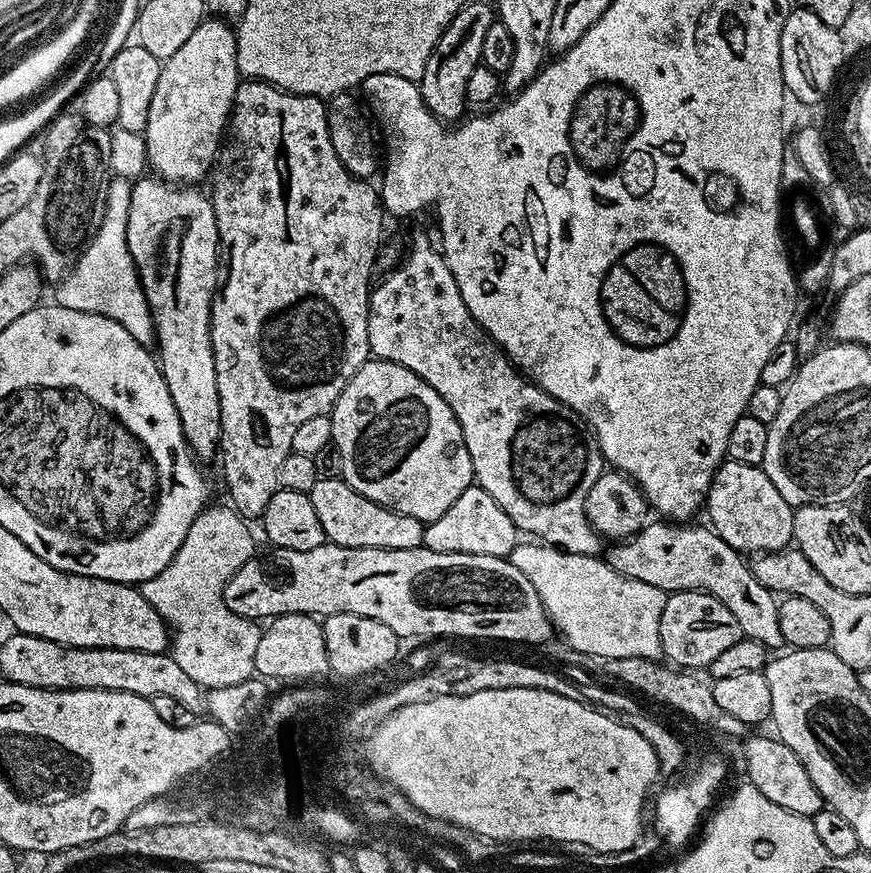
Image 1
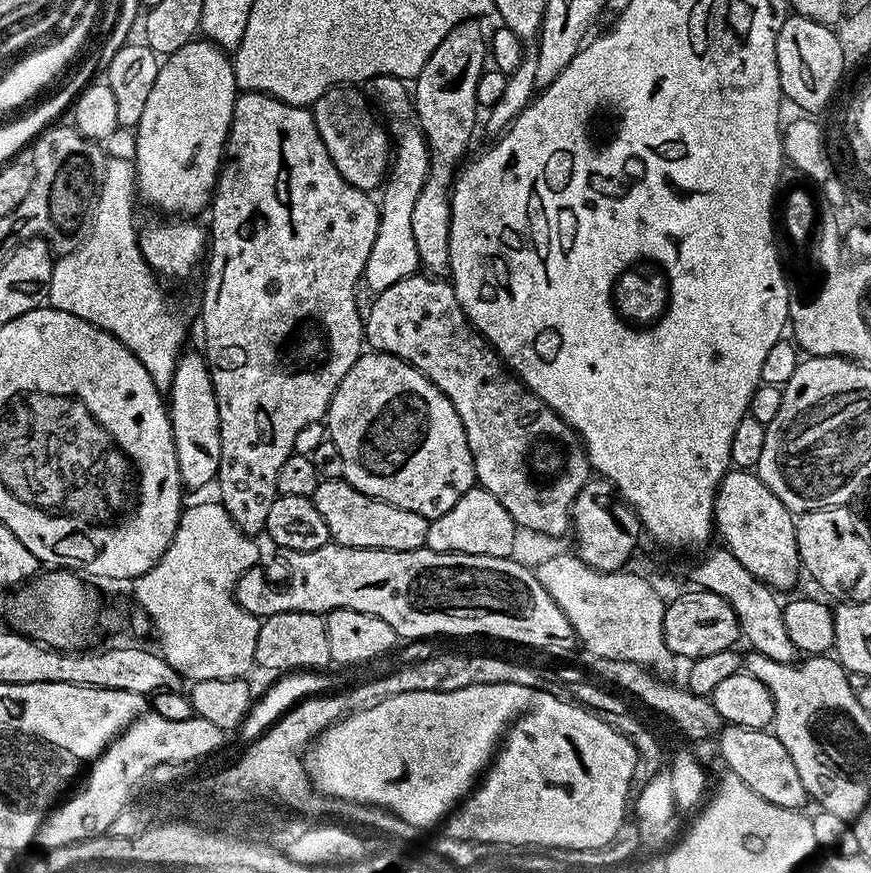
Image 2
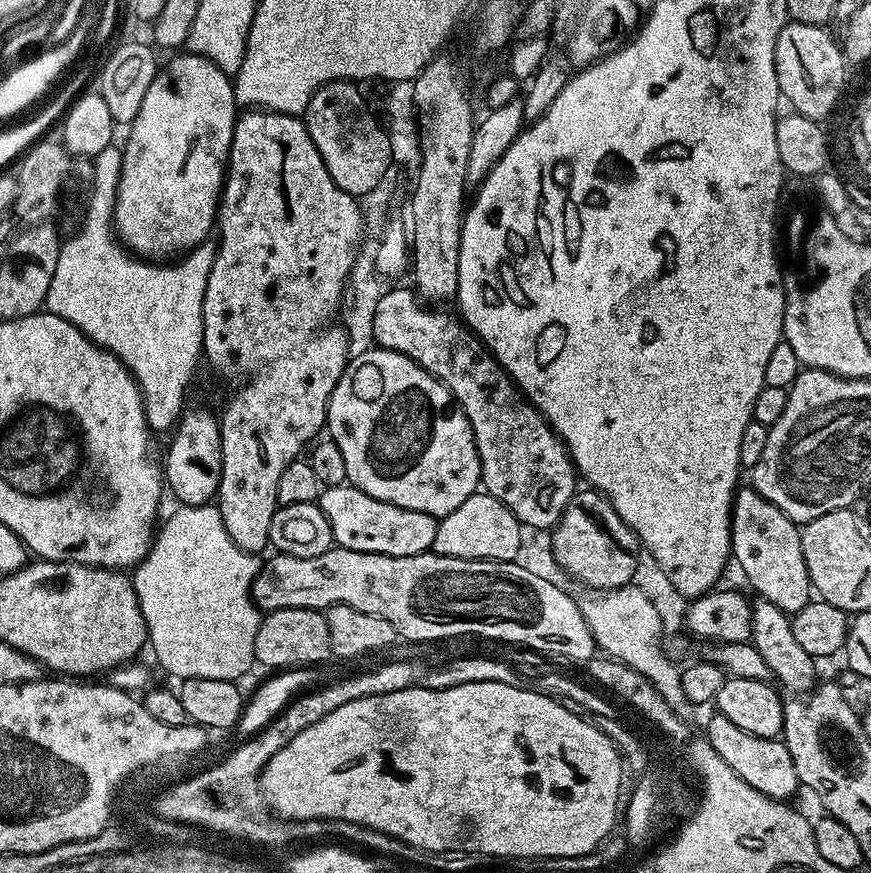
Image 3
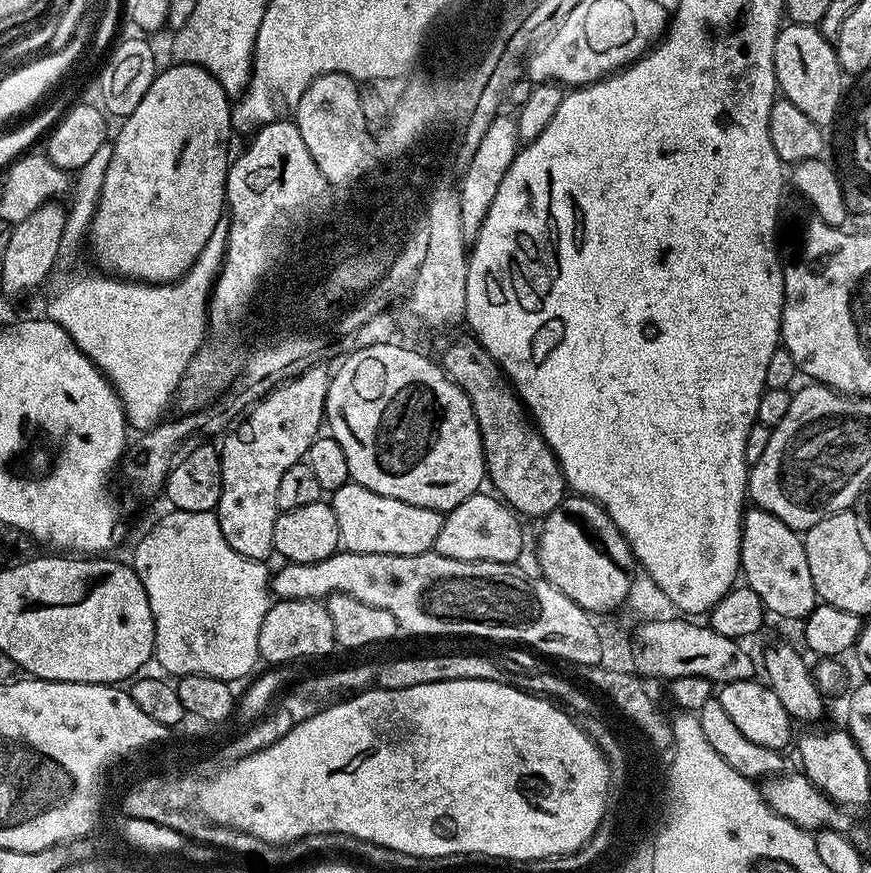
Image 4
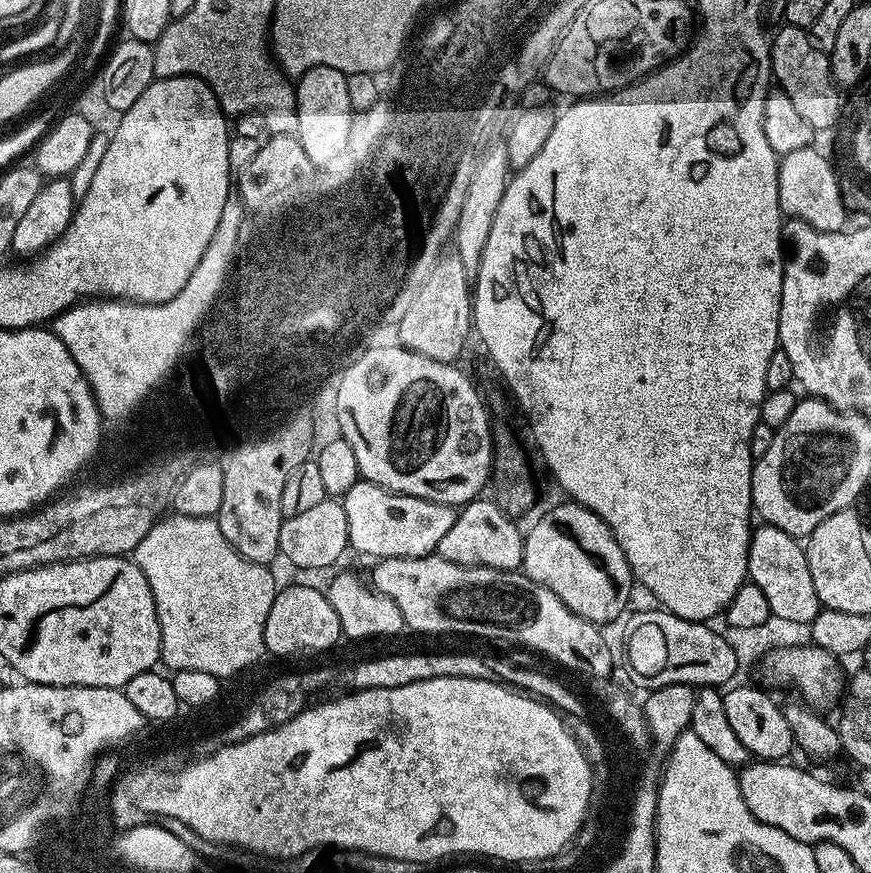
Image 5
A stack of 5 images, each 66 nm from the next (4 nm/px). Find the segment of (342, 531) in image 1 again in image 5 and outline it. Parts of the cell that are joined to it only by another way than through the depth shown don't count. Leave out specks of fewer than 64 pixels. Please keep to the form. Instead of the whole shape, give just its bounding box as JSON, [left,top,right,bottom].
[342,478,457,558]

